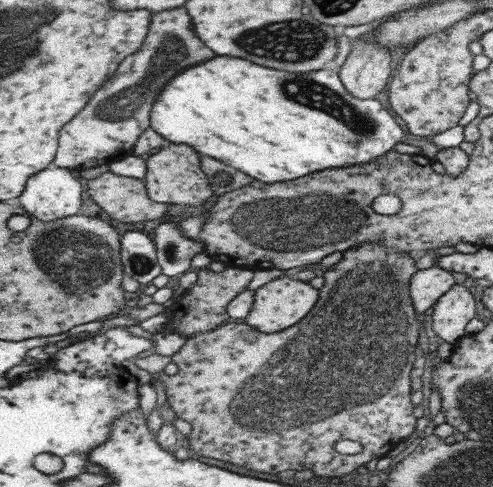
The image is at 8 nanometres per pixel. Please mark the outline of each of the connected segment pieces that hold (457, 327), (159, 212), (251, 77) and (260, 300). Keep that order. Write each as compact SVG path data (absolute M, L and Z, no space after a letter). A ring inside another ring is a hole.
M461 281L440 296L432 309L432 330L452 345L466 335L466 324L477 318L476 300L468 288L461 285Z
M108 171L98 178L89 180L87 191L104 212L118 218L118 220L122 220L122 222L156 220L156 218L164 218L168 214L168 204L155 202L150 197L145 179L118 176L114 172Z
M218 56L208 62L190 66L178 74L160 94L152 110L151 127L176 144L184 142L200 155L218 158L225 164L242 168L241 171L268 184L300 179L300 176L322 168L348 168L356 164L367 164L379 160L405 139L400 124L377 99L360 100L352 96L336 71L320 69L298 74L280 72L232 56Z
M287 276L280 278L280 280L274 279L257 290L256 302L252 312L243 321L268 334L282 332L287 330L287 328L296 326L296 323L306 318L317 302L318 290L312 288L309 283L306 284L300 280L293 280Z

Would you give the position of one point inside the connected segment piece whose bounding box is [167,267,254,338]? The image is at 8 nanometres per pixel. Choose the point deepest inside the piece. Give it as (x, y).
(203, 307)

